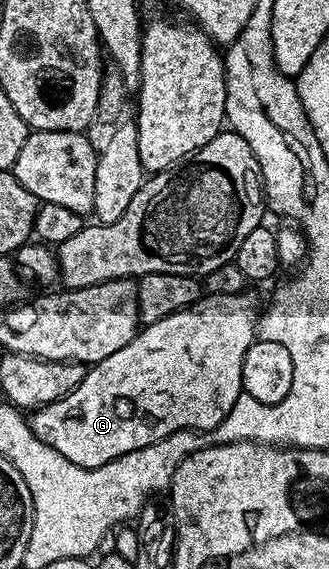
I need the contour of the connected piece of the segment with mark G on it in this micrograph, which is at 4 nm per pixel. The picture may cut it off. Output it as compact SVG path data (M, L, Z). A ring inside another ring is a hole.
M205 295L188 309L180 309L167 315L167 319L159 319L159 323L144 326L127 347L119 347L115 355L107 355L107 359L86 368L83 383L79 383L75 391L32 410L29 430L47 443L47 447L55 447L63 459L94 469L131 451L139 451L139 447L159 443L159 439L167 439L167 435L180 429L215 428L223 423L227 411L235 407L238 390L232 389L232 385L235 385L238 363L255 340L255 325L251 317L249 321L249 305L245 299L241 295Z

